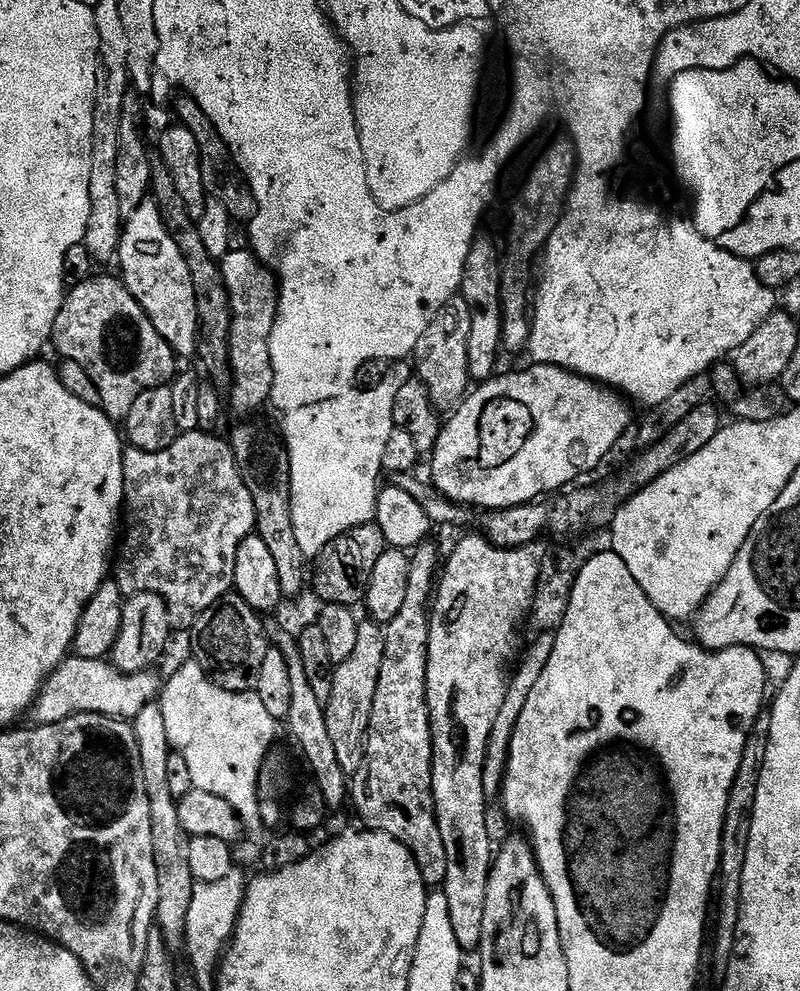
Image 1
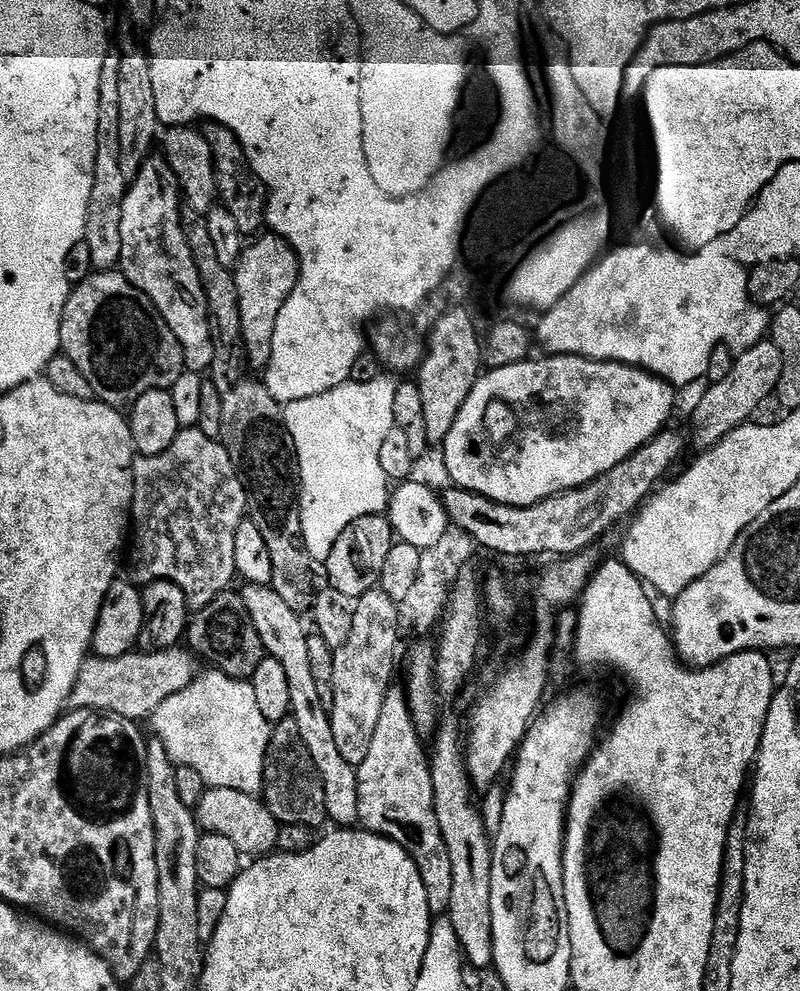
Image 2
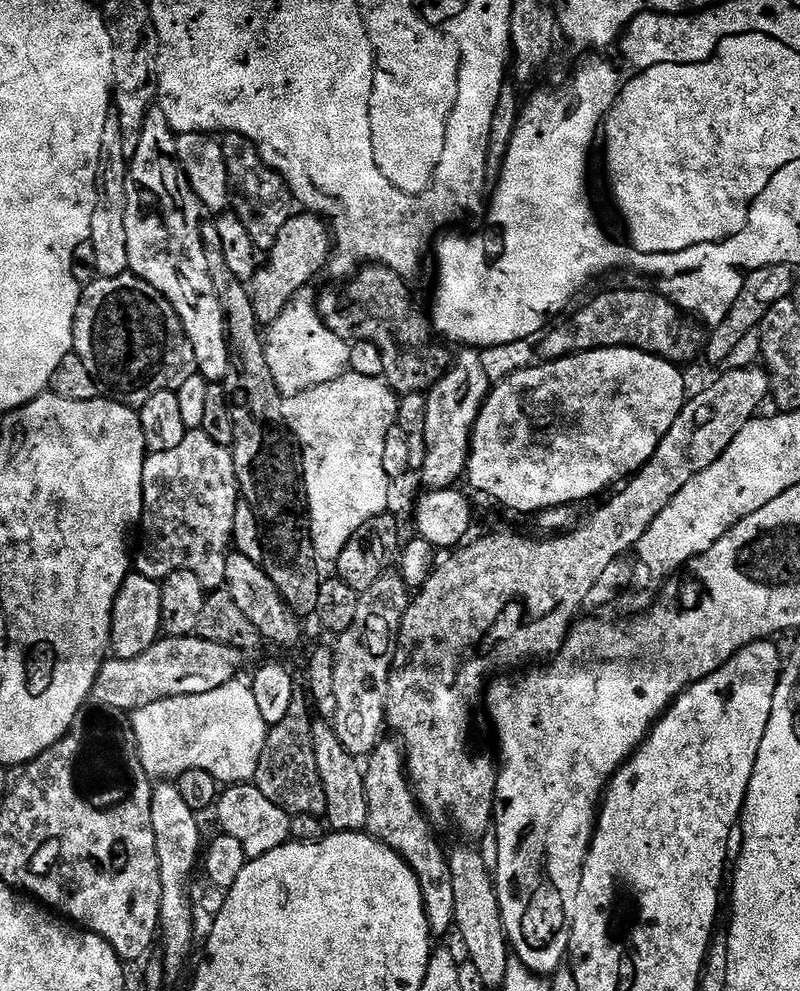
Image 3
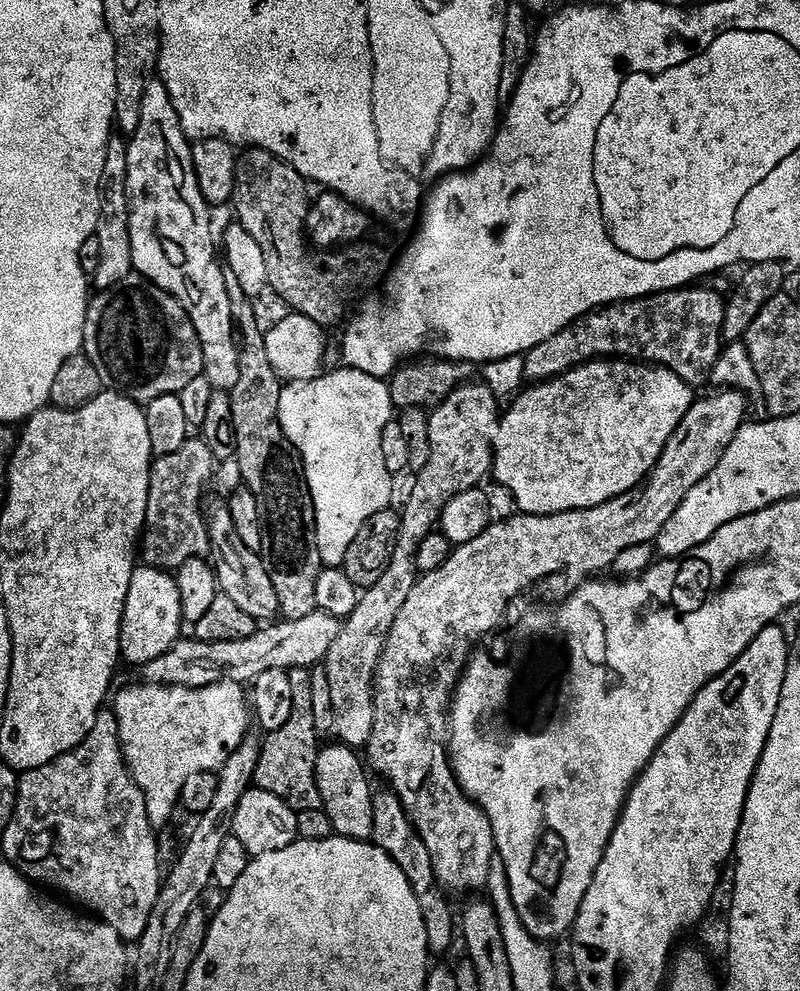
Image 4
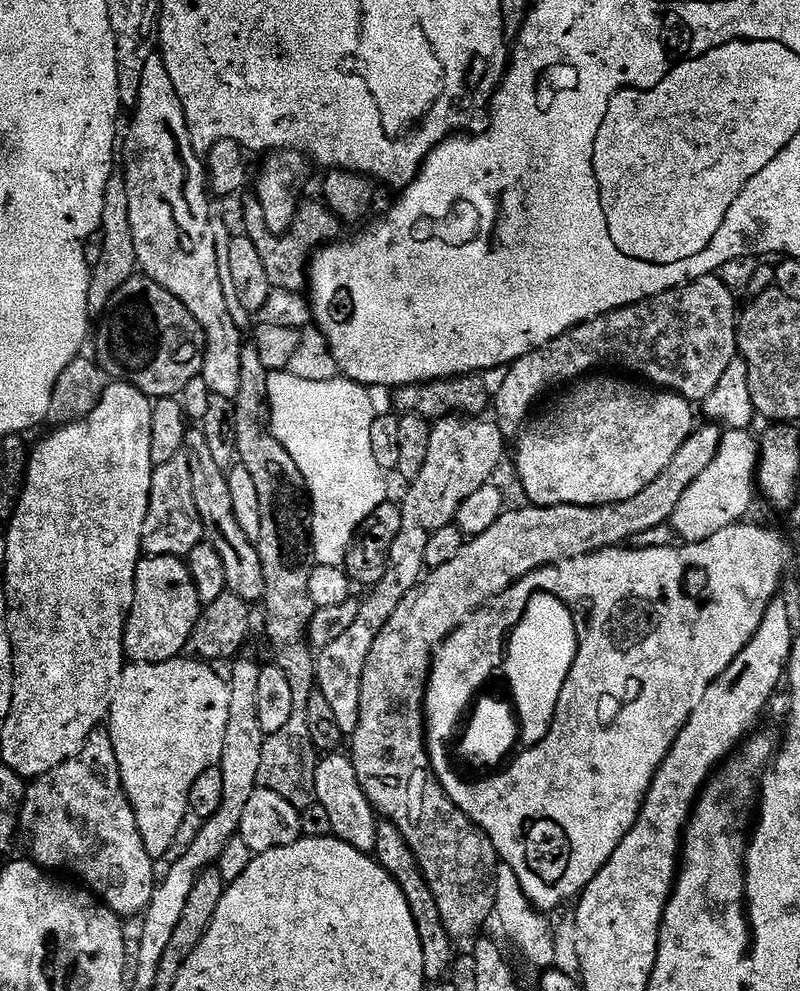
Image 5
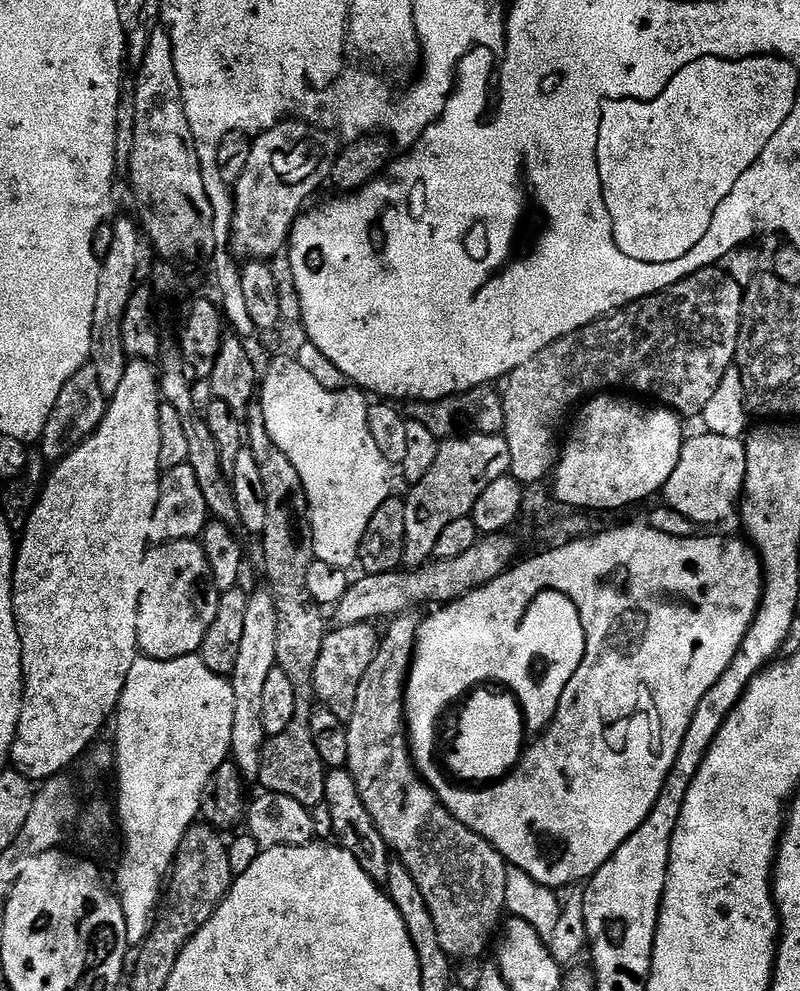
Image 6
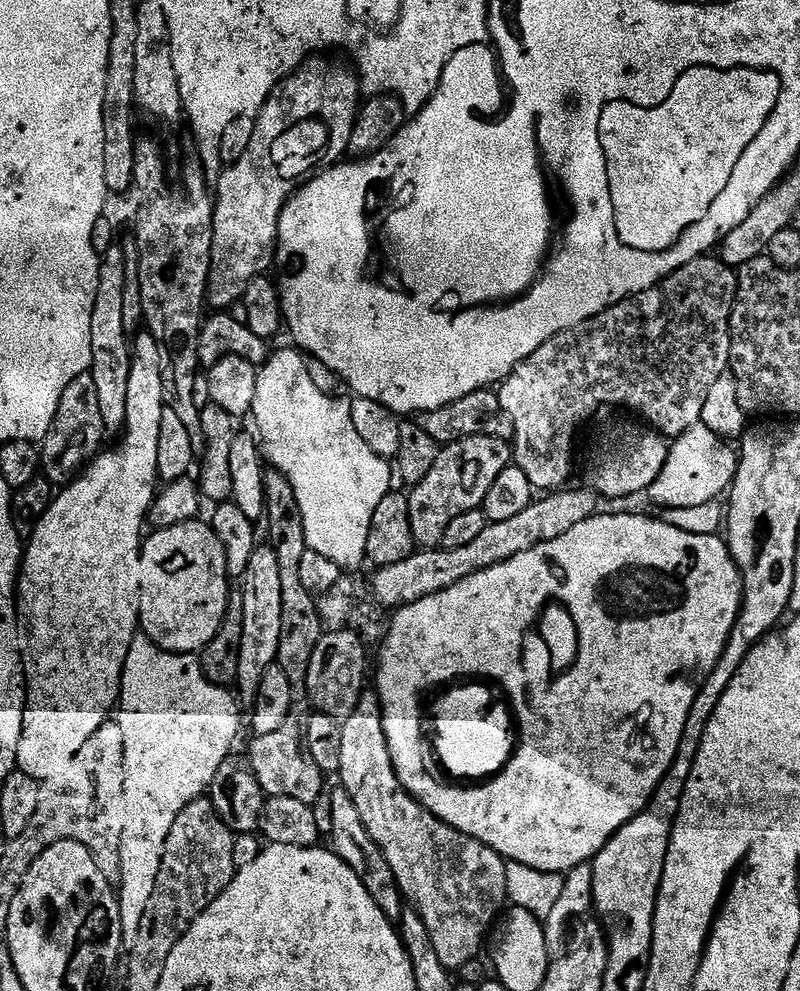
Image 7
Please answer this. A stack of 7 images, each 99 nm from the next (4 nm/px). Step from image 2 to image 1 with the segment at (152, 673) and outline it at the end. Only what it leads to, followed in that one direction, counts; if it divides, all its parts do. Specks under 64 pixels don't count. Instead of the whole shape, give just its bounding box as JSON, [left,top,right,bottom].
[34,654,162,725]

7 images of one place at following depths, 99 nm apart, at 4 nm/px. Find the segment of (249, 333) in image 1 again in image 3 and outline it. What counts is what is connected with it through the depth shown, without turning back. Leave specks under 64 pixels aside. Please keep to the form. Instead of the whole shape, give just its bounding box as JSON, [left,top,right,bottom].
[250,211,333,326]

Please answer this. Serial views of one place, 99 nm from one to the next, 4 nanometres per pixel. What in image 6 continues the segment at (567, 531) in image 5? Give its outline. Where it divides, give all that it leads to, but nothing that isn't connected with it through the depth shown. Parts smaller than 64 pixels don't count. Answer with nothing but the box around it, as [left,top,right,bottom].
[346,611,509,960]

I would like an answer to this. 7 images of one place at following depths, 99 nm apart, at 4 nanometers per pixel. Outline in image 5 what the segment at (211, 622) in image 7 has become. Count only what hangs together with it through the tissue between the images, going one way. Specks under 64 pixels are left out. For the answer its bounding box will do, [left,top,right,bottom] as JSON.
[124,556,202,664]

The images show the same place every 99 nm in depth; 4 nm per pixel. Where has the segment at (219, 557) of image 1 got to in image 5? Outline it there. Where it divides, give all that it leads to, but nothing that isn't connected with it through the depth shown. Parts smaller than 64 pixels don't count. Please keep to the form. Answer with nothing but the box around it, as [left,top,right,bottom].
[142,454,206,558]

